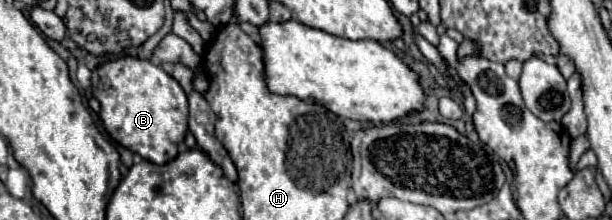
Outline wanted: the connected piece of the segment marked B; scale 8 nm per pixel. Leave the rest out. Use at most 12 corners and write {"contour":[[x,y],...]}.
{"contour":[[136,57],[92,75],[102,125],[156,165],[178,155],[188,101]]}

